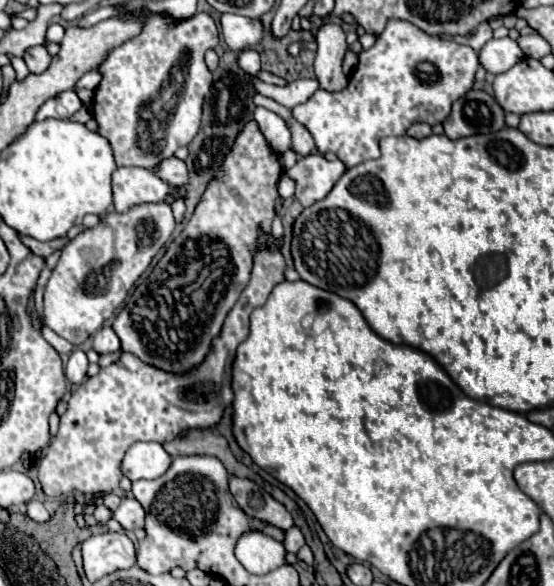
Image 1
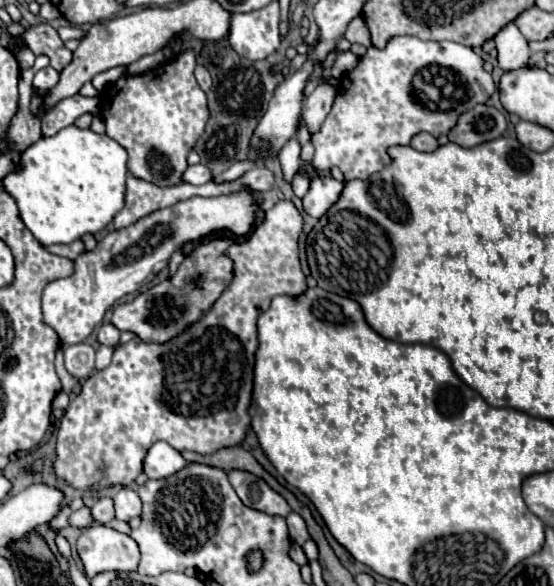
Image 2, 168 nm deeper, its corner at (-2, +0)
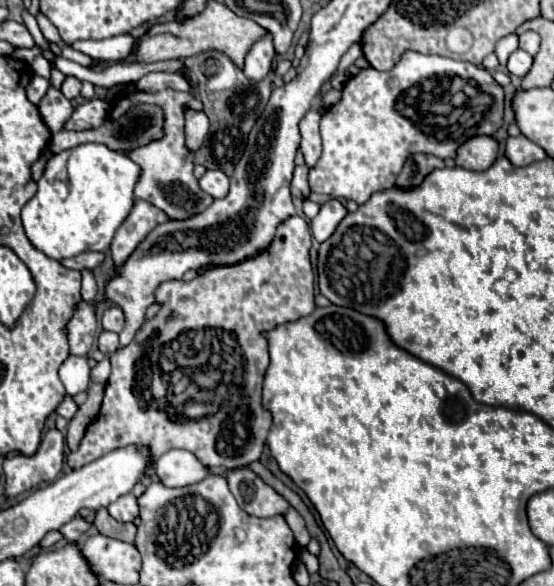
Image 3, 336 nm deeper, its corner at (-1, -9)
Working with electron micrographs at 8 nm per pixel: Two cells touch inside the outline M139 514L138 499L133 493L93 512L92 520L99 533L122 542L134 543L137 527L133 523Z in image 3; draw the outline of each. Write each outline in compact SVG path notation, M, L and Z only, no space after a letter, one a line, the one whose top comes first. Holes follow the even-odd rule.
M133 493L120 496L106 507L109 514L118 522L133 523L139 514L138 499Z
M107 507L93 512L92 520L99 533L122 542L134 543L137 527L134 523L118 522L109 514Z

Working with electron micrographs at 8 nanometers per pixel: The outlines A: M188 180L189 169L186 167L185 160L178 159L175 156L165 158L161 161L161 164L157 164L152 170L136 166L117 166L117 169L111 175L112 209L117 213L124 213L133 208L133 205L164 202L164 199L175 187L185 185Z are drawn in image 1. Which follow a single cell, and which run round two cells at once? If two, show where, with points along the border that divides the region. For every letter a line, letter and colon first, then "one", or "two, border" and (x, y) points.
A: two, border (152, 170), (157, 176), (174, 187)

